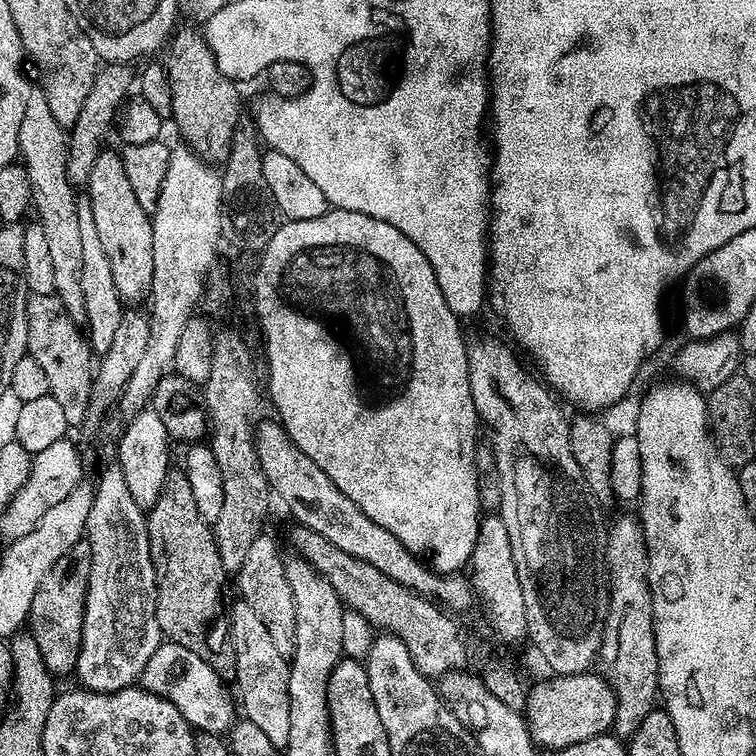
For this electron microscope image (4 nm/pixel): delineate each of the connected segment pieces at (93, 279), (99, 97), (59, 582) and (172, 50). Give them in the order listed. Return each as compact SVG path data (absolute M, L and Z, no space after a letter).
M87 198L77 199L78 227L82 238L82 302L86 302L86 335L93 353L102 354L110 350L110 342L114 339L117 327L122 323L122 314L126 310L125 301L118 294L118 286L114 286L114 273L110 271L110 261L98 238L98 230L94 230L94 210L92 201Z
M105 63L99 69L94 78L94 86L90 86L90 95L86 97L86 102L82 105L82 111L78 113L78 118L74 126L68 132L68 178L74 186L87 185L90 178L90 170L94 170L94 162L102 150L100 144L104 140L104 135L108 132L108 127L113 127L122 105L125 103L128 91L133 91L134 76L132 80L132 64Z
M82 539L54 566L50 574L42 578L42 586L38 586L38 594L34 594L34 602L30 606L27 627L34 642L38 642L38 650L42 654L42 662L46 662L46 670L53 677L71 677L76 670L78 654L82 650L82 618L86 606L86 590L90 578L90 562L92 551L87 539Z
M177 27L167 45L167 52L166 78L170 82L172 95L171 119L176 120L176 128L184 139L181 141L209 164L223 165L230 154L234 130L242 117L240 92L232 85L235 84L233 77L225 74L223 68L218 66L199 27Z

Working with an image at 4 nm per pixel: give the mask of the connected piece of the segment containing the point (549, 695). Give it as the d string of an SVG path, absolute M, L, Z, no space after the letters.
M599 671L553 675L551 679L531 685L523 706L522 715L528 722L533 744L549 750L574 746L574 742L586 742L586 738L605 735L615 725L616 695Z

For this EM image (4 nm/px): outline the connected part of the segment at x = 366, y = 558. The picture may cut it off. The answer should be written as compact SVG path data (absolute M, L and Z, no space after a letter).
M261 419L254 428L258 462L262 462L262 474L266 474L269 489L288 503L299 527L322 534L322 538L326 538L326 542L334 542L338 550L346 550L346 554L362 558L362 562L370 562L370 566L378 566L378 570L394 578L394 582L439 602L445 609L468 608L472 600L474 604L474 589L467 575L435 572L419 556L406 550L406 546L402 546L402 542L398 542L390 530L382 530L378 522L366 518L366 514L362 514L362 510L358 510L358 506L354 506L354 502L350 502L350 498L346 498L346 494L342 494L342 490L338 490L338 486L326 478L326 470L322 470L314 458L294 446L279 419L271 419Z

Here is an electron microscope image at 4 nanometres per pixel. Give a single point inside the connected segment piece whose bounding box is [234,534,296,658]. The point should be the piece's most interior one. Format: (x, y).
(262, 578)

